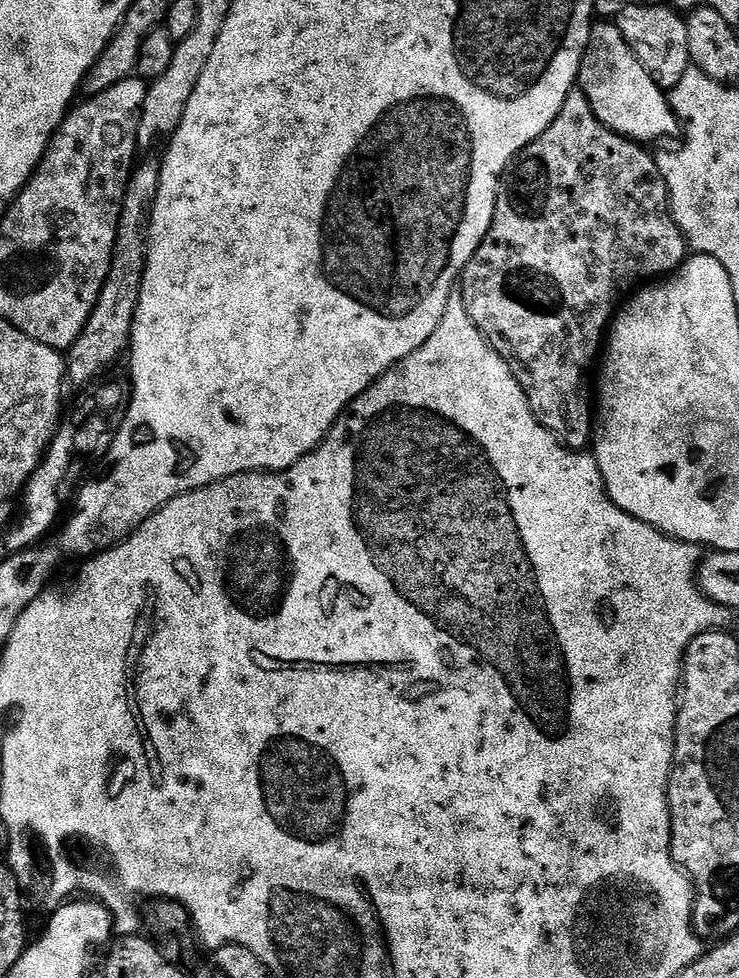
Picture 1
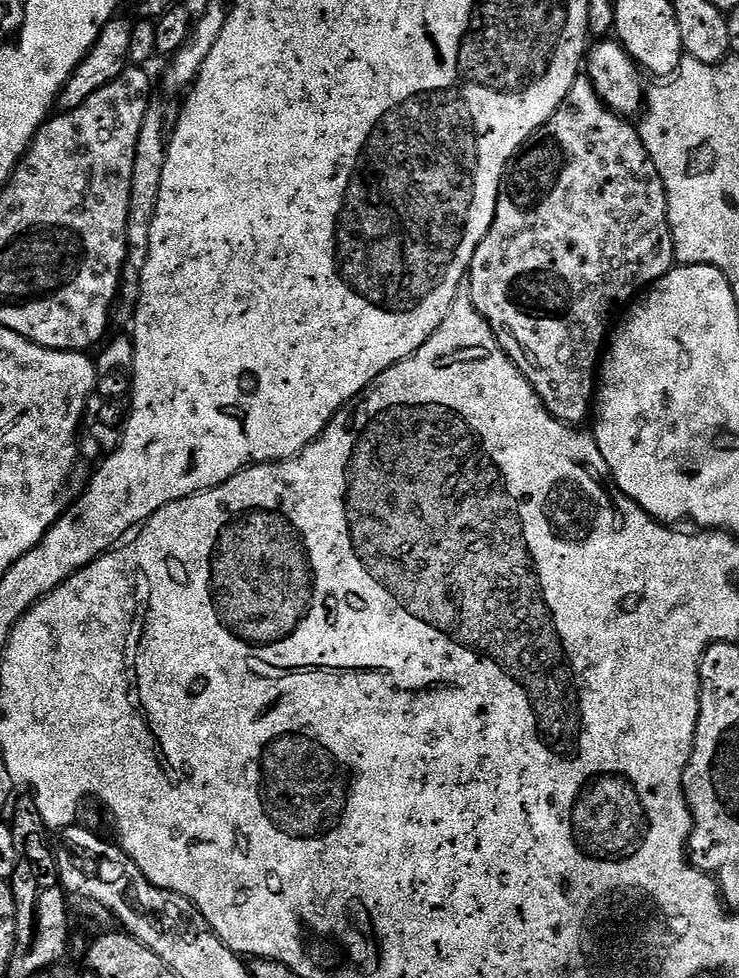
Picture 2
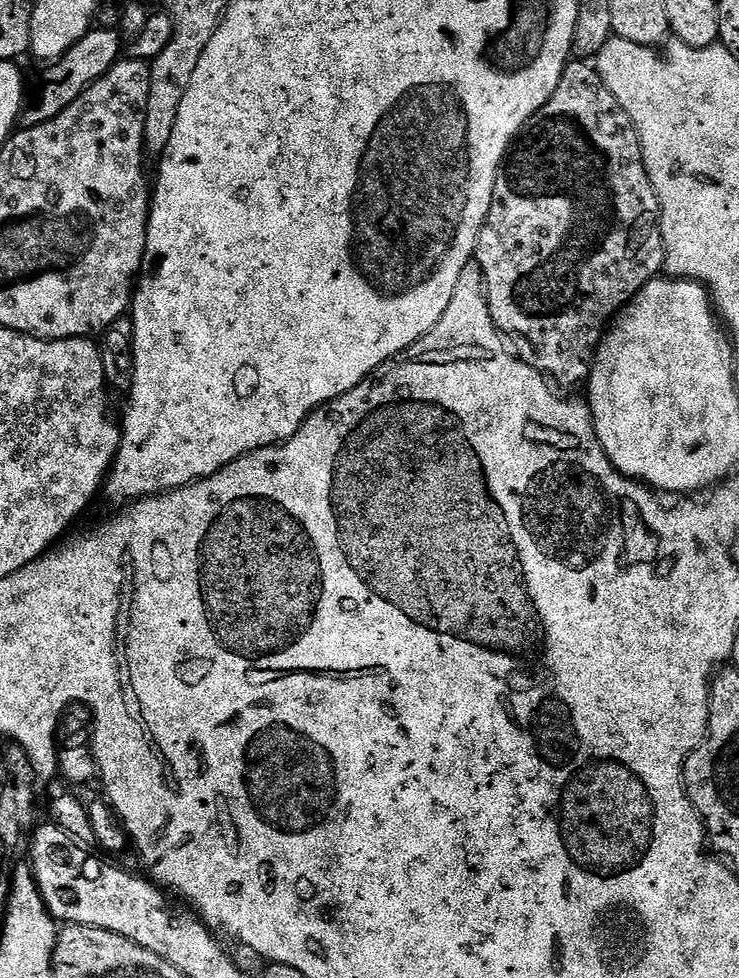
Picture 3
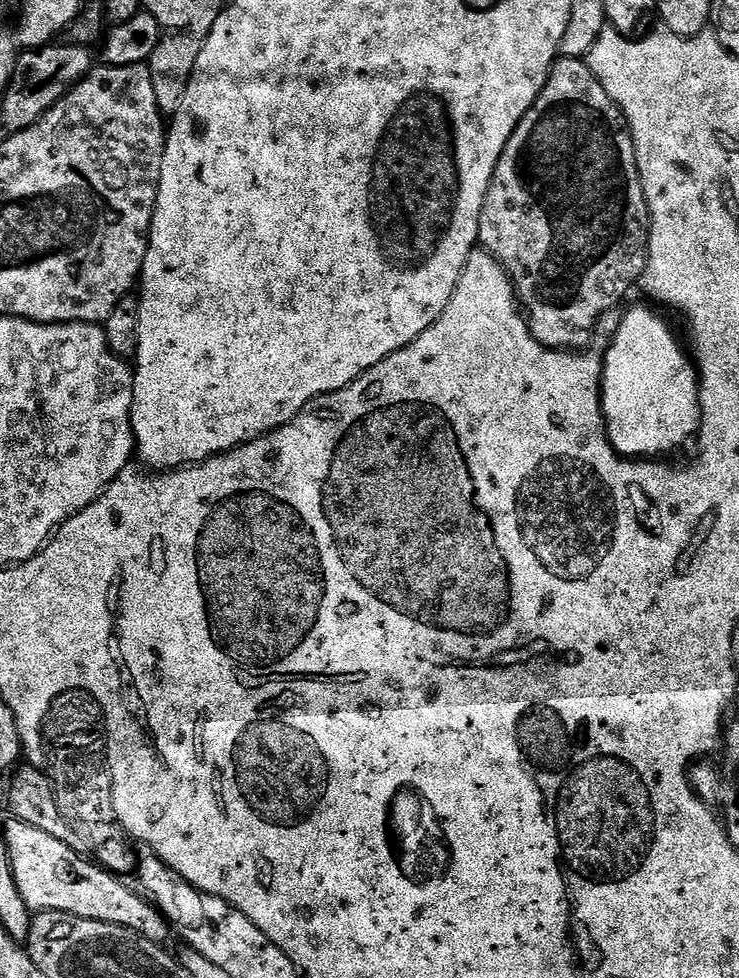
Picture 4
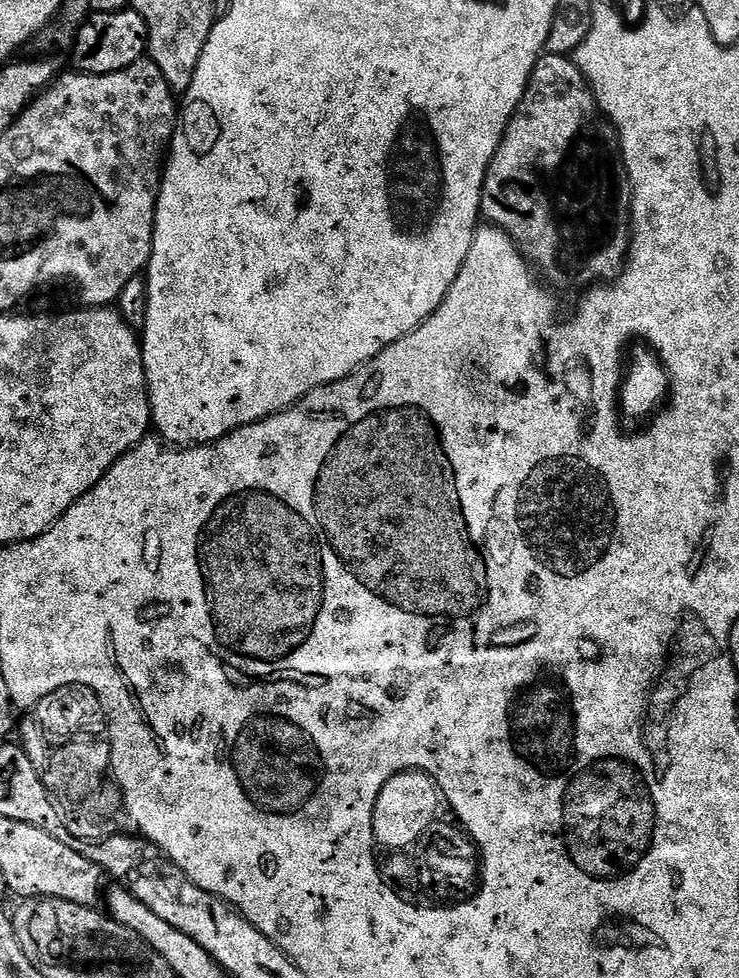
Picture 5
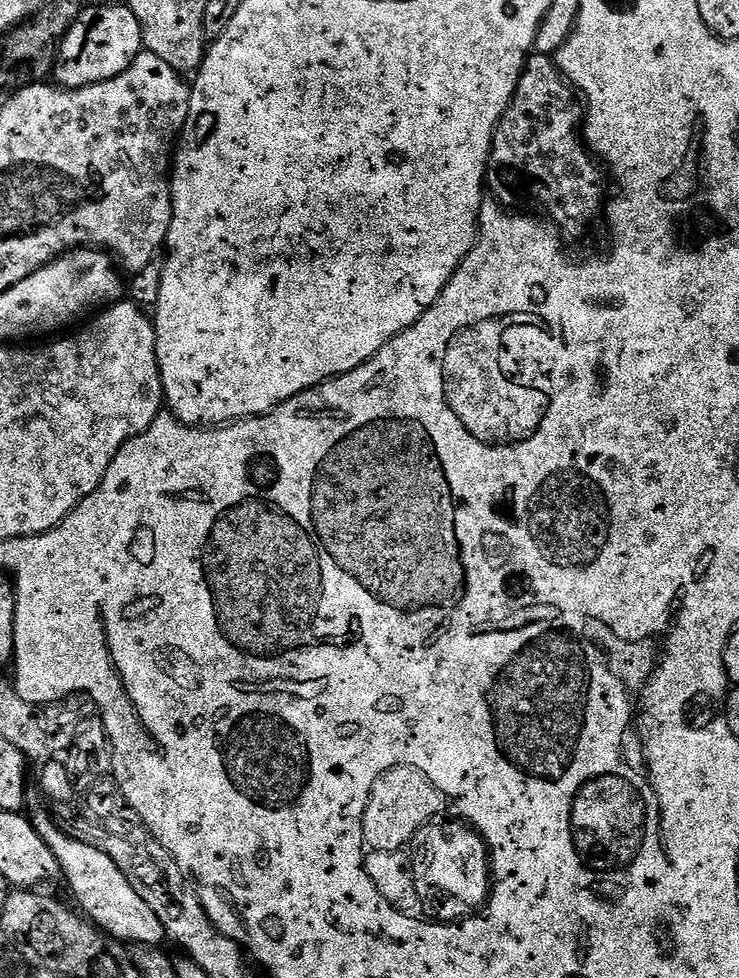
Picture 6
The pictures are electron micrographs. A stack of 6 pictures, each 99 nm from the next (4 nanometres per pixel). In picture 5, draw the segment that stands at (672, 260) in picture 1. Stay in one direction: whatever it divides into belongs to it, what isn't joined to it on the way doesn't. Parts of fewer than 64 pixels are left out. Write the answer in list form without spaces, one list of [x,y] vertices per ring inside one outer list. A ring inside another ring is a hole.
[[[542,54],[538,58],[532,71],[532,77],[528,80],[528,88],[524,92],[522,102],[517,106],[516,113],[510,118],[504,136],[500,139],[498,150],[488,167],[488,173],[484,179],[484,192],[480,195],[480,211],[483,219],[491,227],[500,228],[511,236],[529,265],[535,266],[538,272],[538,267],[540,267],[539,275],[541,277],[544,275],[549,280],[549,282],[547,281],[549,285],[557,284],[560,288],[587,290],[615,280],[624,271],[632,246],[632,189],[628,187],[628,178],[620,155],[620,142],[616,129],[608,123],[604,113],[600,111],[592,93],[592,87],[578,70],[575,59],[551,54]]]

